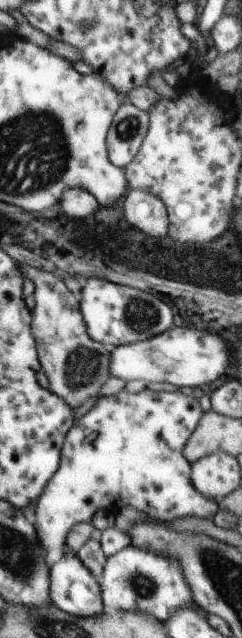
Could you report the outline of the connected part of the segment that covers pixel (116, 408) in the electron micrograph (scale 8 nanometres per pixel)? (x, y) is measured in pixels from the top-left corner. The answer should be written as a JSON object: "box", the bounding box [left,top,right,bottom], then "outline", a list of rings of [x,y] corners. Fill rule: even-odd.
{"box":[32,389,220,552],"outline":[[[123,389],[115,395],[98,397],[95,404],[80,419],[75,420],[67,432],[58,469],[47,481],[34,508],[32,520],[46,552],[64,550],[71,527],[91,522],[97,510],[117,515],[123,506],[133,506],[159,522],[172,521],[181,516],[199,516],[212,520],[220,510],[218,500],[207,499],[192,486],[191,465],[183,454],[184,446],[197,428],[202,414],[199,401],[181,391],[143,389],[132,393]]]}

